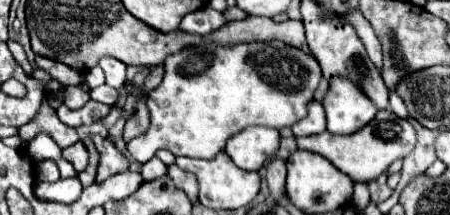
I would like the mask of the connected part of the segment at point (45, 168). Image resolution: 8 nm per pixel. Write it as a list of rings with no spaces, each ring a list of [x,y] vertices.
[[[45,160],[37,168],[37,180],[43,180],[43,182],[57,182],[59,180],[59,168],[57,168],[55,160]]]

